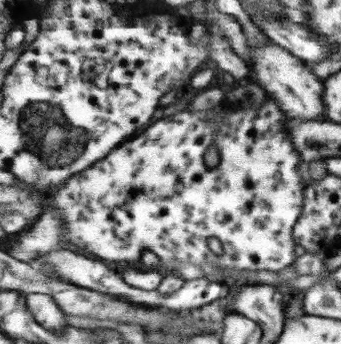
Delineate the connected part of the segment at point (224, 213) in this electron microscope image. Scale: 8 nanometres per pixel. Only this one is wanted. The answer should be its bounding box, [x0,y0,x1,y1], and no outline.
[47,98,310,273]

